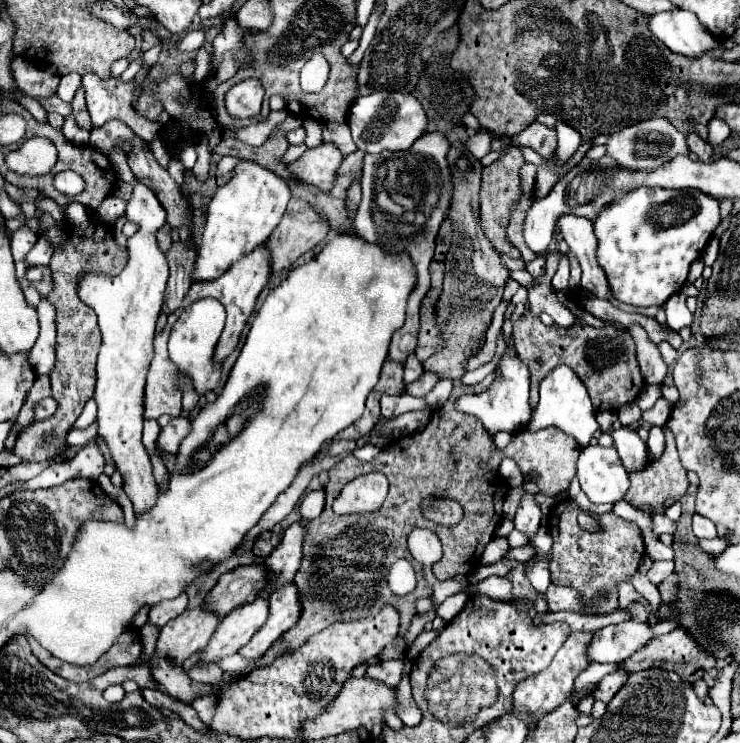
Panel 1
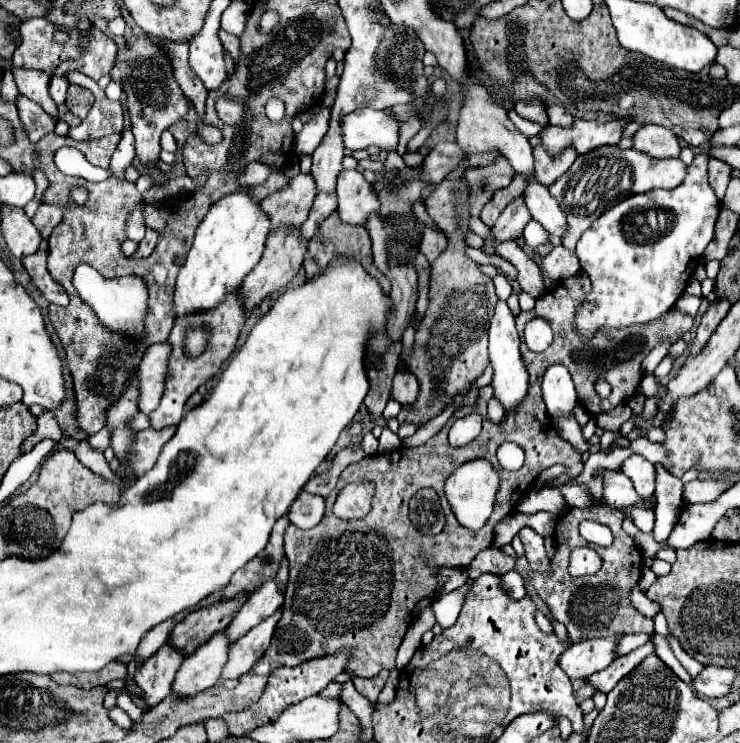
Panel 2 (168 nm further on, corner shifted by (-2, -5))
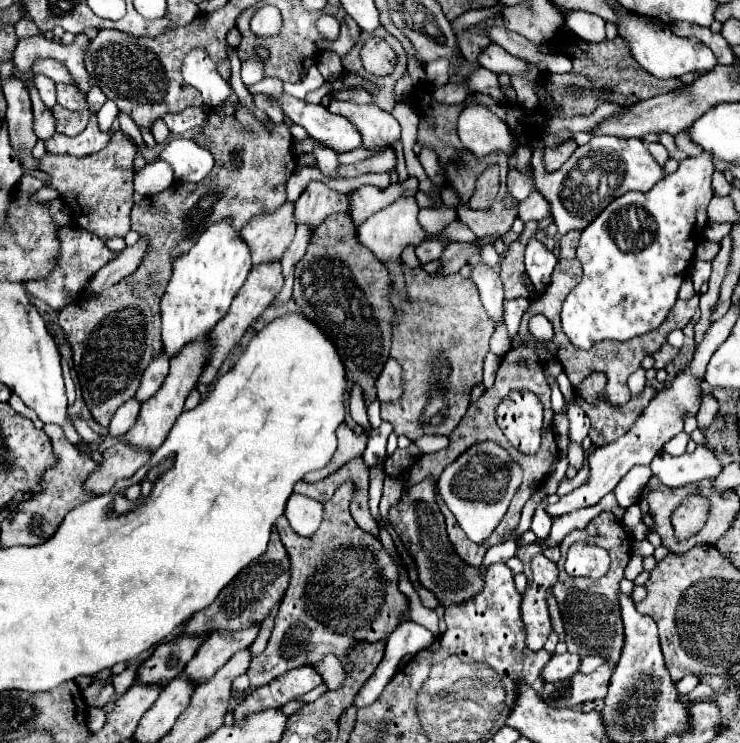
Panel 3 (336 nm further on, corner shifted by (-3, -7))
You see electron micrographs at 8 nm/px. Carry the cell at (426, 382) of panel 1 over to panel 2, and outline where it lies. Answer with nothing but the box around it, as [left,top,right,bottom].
[391,368,419,406]

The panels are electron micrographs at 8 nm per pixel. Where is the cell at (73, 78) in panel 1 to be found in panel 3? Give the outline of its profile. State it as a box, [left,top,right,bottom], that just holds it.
[34,74,56,108]

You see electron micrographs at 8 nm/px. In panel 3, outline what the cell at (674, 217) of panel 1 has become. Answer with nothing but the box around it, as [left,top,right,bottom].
[562,152,714,350]

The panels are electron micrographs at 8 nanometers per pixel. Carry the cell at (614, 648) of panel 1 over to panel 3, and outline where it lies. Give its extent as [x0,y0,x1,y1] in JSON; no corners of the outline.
[544,654,582,682]

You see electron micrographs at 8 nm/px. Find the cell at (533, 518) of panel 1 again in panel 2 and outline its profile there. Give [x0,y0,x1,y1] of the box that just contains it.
[519,528,551,574]

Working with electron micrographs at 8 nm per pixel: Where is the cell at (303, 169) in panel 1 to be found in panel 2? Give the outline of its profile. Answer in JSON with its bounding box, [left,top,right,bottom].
[261,174,315,232]

